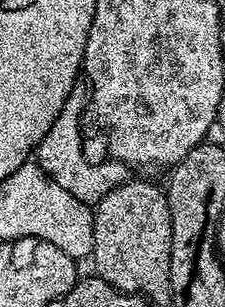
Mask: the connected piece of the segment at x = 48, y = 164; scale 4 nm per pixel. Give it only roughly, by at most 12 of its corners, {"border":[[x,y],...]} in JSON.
{"border":[[77,94],[35,160],[67,194],[93,206],[130,179],[117,160],[85,157]]}

